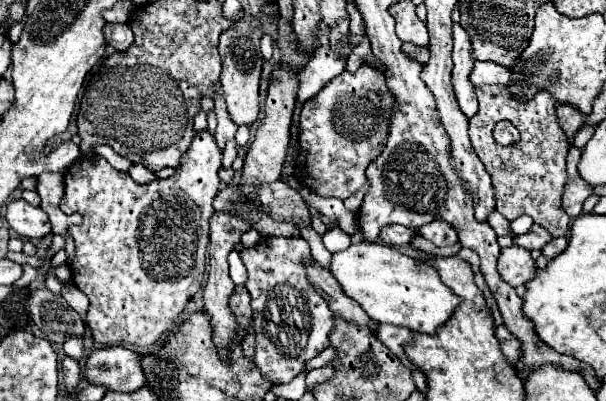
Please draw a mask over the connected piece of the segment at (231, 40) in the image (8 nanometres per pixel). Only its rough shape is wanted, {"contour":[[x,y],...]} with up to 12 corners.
{"contour":[[243,16],[219,36],[229,118],[259,116],[263,28]]}

